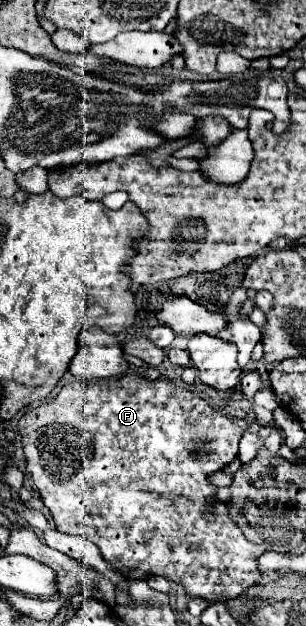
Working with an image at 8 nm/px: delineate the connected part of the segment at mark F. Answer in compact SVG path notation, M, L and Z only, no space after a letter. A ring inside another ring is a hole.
M127 374L123 378L111 378L111 380L95 380L89 384L85 384L85 380L75 380L67 386L63 386L55 398L43 402L37 408L27 410L19 418L17 428L21 432L23 452L25 452L25 460L27 460L27 474L31 476L35 488L39 490L43 504L51 510L57 530L63 534L77 534L77 536L91 540L99 548L103 560L109 562L117 572L121 572L125 580L145 580L149 576L165 576L165 578L181 584L189 596L199 596L209 602L237 598L245 588L255 586L259 582L261 570L257 566L257 558L265 552L265 546L249 542L243 536L243 532L239 530L239 526L229 518L227 512L217 512L217 520L213 520L213 522L203 518L205 506L217 502L217 488L211 486L207 482L207 478L211 474L223 470L229 462L233 462L237 458L237 446L243 436L243 428L239 424L235 424L231 418L227 418L225 414L213 410L205 400L195 396L191 390L183 388L181 384L177 384L173 380L161 380L161 378L147 380L141 374ZM197 442L207 444L207 450L203 454L197 454Z

